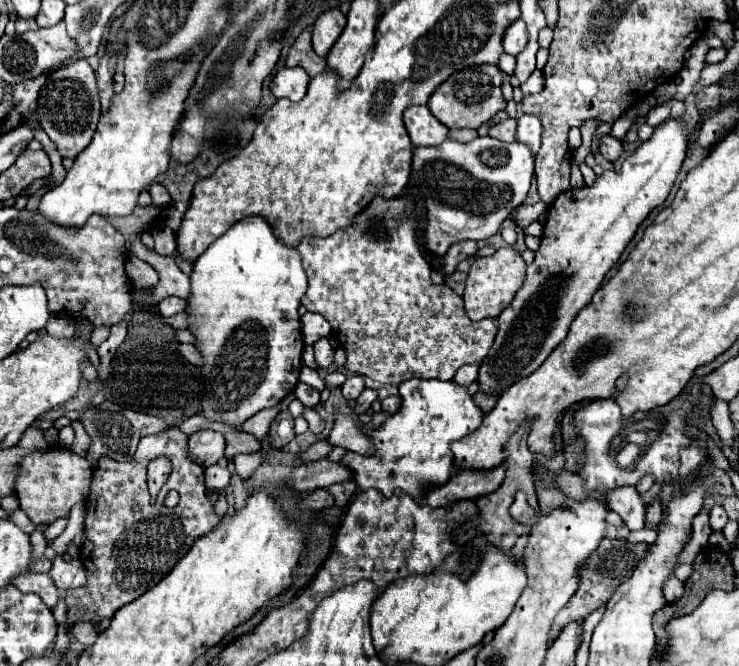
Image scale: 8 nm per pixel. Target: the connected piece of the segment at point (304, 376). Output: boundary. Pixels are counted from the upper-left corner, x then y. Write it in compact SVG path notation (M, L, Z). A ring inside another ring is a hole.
M302 366L302 368L300 369L299 381L312 386L319 392L322 392L322 390L324 390L324 388L326 387L325 380L320 378L315 370L312 370L306 366Z

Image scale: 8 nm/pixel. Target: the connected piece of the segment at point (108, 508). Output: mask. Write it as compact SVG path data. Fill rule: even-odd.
M178 426L168 428L168 432L144 436L130 462L100 456L90 500L86 502L86 542L80 548L80 562L86 568L88 586L66 592L70 624L112 618L116 610L158 584L188 552L190 544L210 532L218 520L212 502L206 498L204 466L190 460L188 436L178 430ZM158 456L172 460L172 472L156 502L152 502L146 484L146 468L148 462ZM168 490L178 490L180 494L180 502L174 508L164 506Z

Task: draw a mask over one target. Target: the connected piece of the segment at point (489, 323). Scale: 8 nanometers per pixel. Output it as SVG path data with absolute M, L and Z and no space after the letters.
M376 196L356 214L350 226L340 228L326 238L312 234L304 236L296 248L308 274L308 292L302 298L302 304L308 312L318 312L330 322L348 354L346 368L350 372L394 386L414 376L450 380L462 364L480 362L488 354L496 336L496 320L470 320L464 312L462 298L454 290L430 282L430 268L418 244L414 196Z

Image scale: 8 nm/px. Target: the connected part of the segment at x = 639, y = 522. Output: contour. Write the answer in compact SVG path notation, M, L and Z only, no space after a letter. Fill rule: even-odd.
M614 488L614 492L610 492L610 496L606 496L606 502L610 504L610 510L620 514L620 518L626 522L628 530L644 528L646 504L642 502L636 488Z

